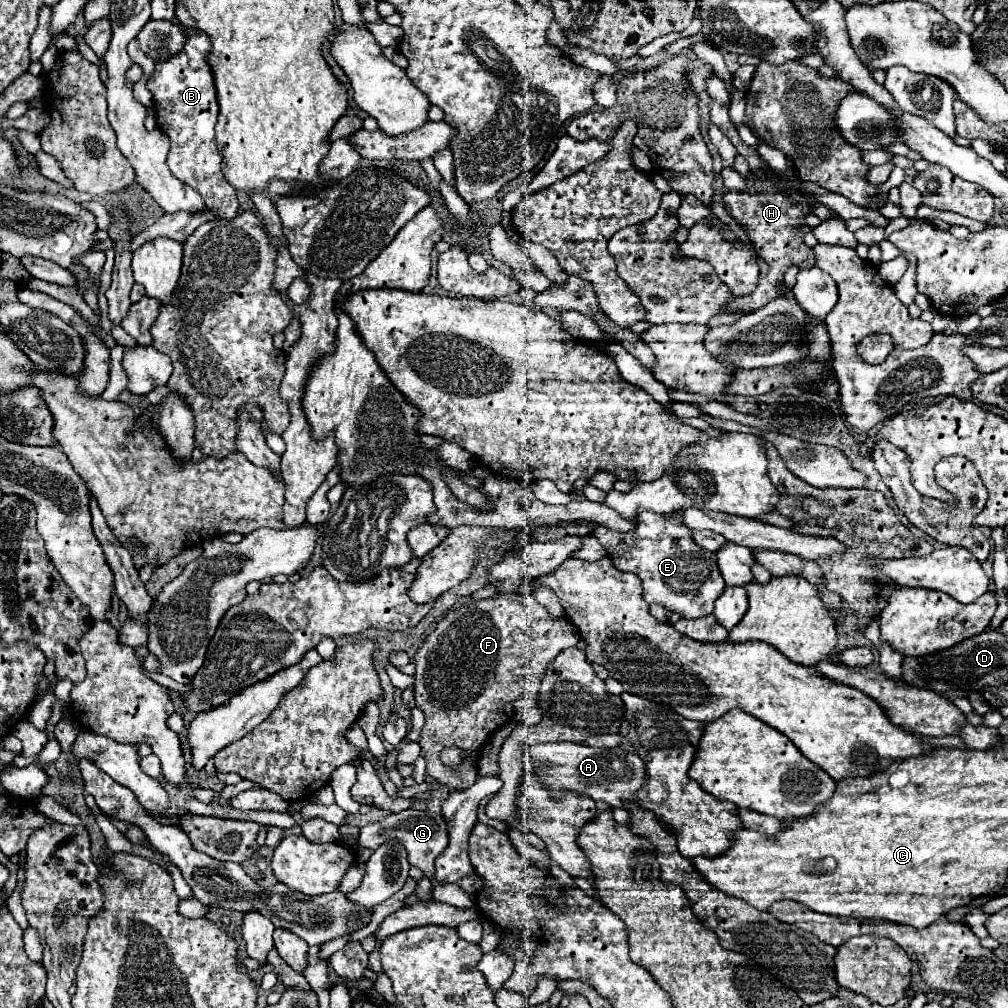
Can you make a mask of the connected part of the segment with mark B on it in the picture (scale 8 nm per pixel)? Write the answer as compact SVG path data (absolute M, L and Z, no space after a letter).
M183 25L179 27L187 35L183 49L169 59L157 59L155 71L147 81L147 87L153 93L157 125L171 141L167 165L171 173L175 173L183 183L191 185L203 197L207 209L217 211L215 215L219 219L235 219L235 213L239 213L237 193L221 173L221 155L213 137L219 103L215 95L215 77L211 77L211 65L207 59L211 41L207 35L203 35L203 31Z

